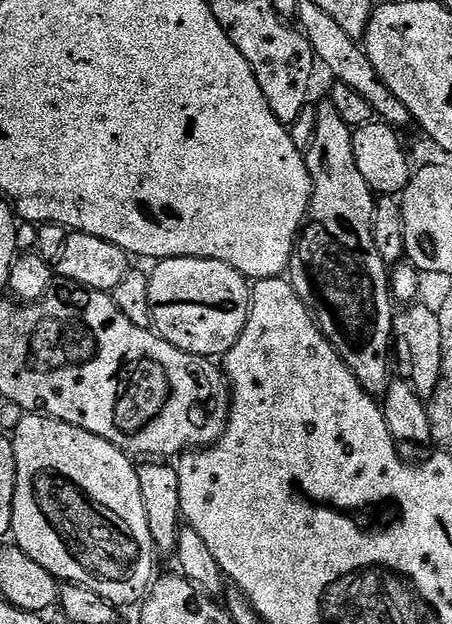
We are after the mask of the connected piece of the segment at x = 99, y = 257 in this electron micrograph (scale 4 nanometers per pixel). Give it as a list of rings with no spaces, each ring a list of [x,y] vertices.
[[[50,223],[39,228],[40,247],[38,254],[54,268],[55,274],[60,275],[72,285],[88,288],[89,291],[106,291],[111,293],[126,277],[130,269],[130,256],[118,245],[110,241],[102,241],[102,237],[94,237],[90,233],[74,231],[69,233],[56,223]]]

